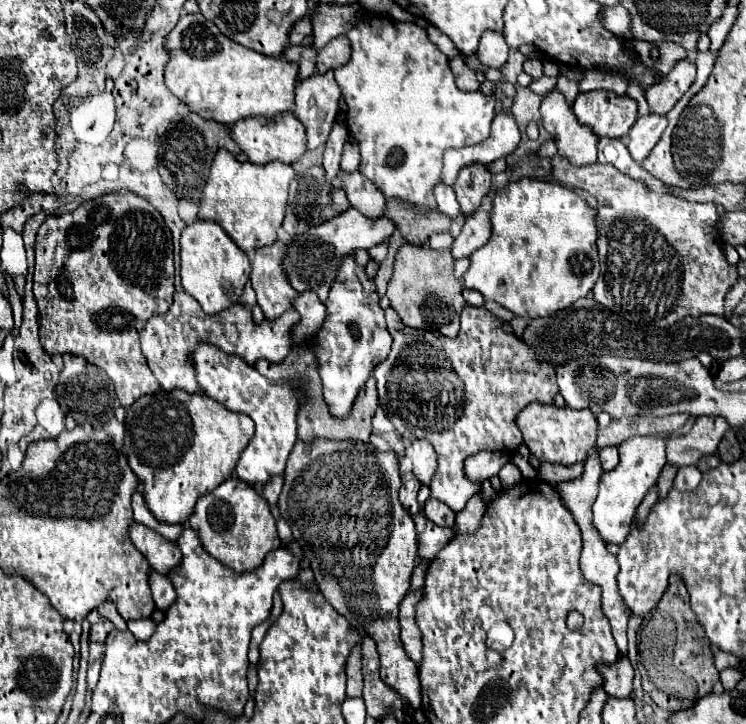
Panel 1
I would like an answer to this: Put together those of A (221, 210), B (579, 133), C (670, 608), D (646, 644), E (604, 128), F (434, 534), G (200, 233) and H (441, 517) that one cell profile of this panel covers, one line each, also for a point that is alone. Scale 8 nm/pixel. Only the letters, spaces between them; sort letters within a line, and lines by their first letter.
A
B
C D
E
F
G
H

